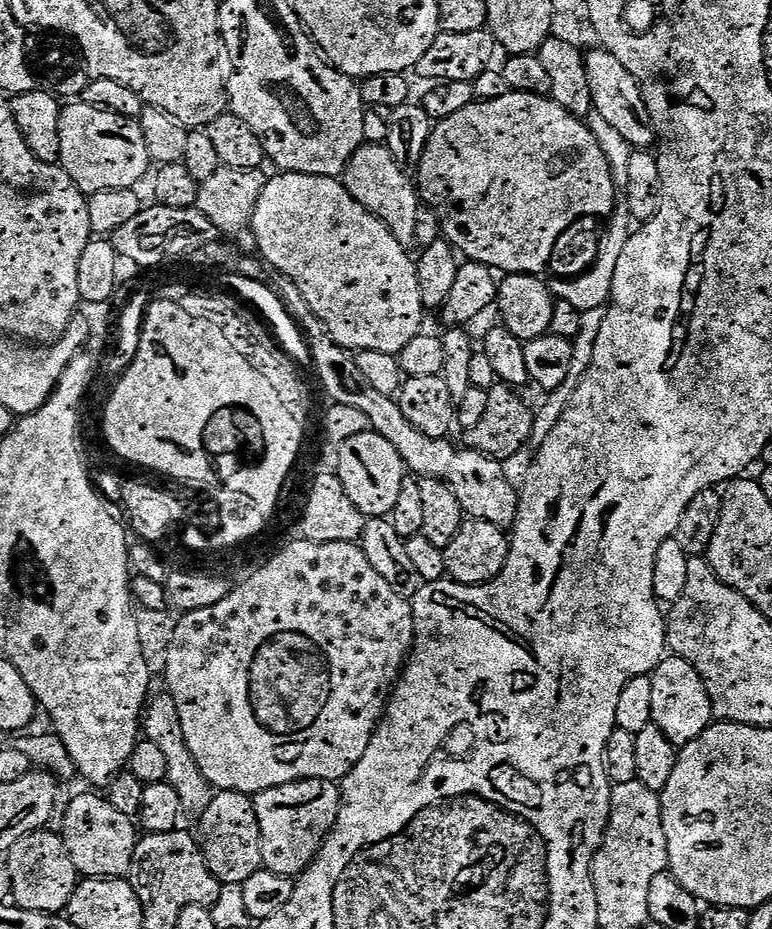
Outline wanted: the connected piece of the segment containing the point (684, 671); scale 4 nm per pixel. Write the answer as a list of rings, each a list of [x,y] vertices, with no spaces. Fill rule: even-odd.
[[[665,655],[656,669],[650,673],[652,681],[650,710],[652,711],[652,723],[670,738],[670,742],[677,746],[683,746],[694,742],[706,729],[714,723],[712,715],[712,703],[710,694],[694,666],[686,662],[680,656]]]

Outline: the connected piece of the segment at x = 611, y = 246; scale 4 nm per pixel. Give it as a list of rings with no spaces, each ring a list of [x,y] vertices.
[[[592,109],[590,114],[584,118],[588,129],[594,134],[595,141],[598,146],[602,147],[602,152],[606,156],[607,164],[611,168],[611,174],[614,178],[616,188],[616,198],[613,201],[612,207],[614,210],[609,213],[609,222],[605,223],[603,232],[601,233],[598,258],[592,263],[582,275],[558,278],[551,283],[551,290],[557,299],[564,300],[581,314],[588,314],[598,308],[603,309],[611,299],[614,269],[618,266],[618,258],[622,256],[625,250],[626,242],[629,240],[634,228],[634,221],[630,214],[630,206],[627,194],[629,183],[627,181],[627,168],[630,167],[630,154],[634,151],[632,146],[626,142],[626,138],[618,133],[614,126],[610,125],[605,117],[597,110]]]

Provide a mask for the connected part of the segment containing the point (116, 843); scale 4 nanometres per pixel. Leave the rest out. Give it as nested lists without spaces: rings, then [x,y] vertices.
[[[84,792],[81,796],[74,797],[64,812],[62,835],[66,850],[81,877],[127,877],[136,849],[138,828],[133,817],[122,814],[122,810],[114,810],[114,806],[103,795],[95,796],[92,792]]]

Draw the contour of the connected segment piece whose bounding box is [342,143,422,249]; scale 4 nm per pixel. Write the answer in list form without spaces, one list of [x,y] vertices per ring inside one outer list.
[[[365,143],[350,158],[344,167],[342,183],[346,191],[363,206],[367,212],[374,214],[398,238],[406,249],[416,244],[414,225],[418,210],[422,206],[417,185],[409,173],[394,158],[394,154],[384,144]]]

